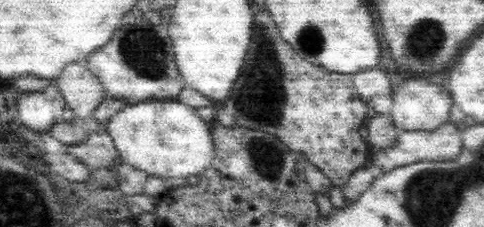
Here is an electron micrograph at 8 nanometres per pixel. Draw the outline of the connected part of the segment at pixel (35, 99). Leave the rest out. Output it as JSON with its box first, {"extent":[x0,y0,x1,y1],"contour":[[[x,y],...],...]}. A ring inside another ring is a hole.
{"extent":[20,84,67,133],"contour":[[[56,84],[46,86],[42,92],[22,94],[20,115],[23,122],[35,127],[37,133],[44,131],[50,124],[62,121],[62,112],[67,104],[62,91]]]}

